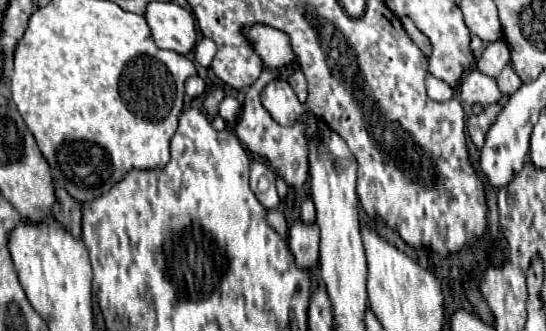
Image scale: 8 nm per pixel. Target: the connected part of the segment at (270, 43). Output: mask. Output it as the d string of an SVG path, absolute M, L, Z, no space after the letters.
M256 24L250 30L246 30L246 36L252 42L254 50L258 52L258 56L264 60L266 68L284 66L286 68L284 74L290 74L290 62L296 60L296 56L292 52L290 40L284 32L274 30L270 26Z

